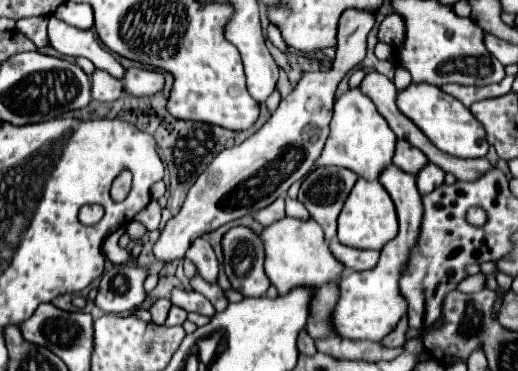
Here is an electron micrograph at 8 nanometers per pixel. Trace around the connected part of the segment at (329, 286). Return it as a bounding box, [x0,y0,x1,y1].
[259,218,345,338]

